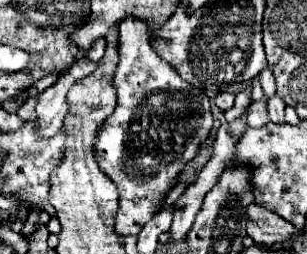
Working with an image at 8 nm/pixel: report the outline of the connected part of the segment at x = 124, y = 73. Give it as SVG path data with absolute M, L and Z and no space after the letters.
M126 19L120 25L120 63L114 71L112 85L118 93L118 103L114 113L100 127L94 153L100 169L118 187L120 207L114 215L114 231L126 237L140 233L144 223L148 223L158 211L160 203L164 203L166 193L172 189L172 183L180 175L184 165L196 157L198 147L208 137L208 131L212 127L212 111L208 95L186 83L172 65L160 59L160 55L148 41L144 23L136 23L136 19Z

